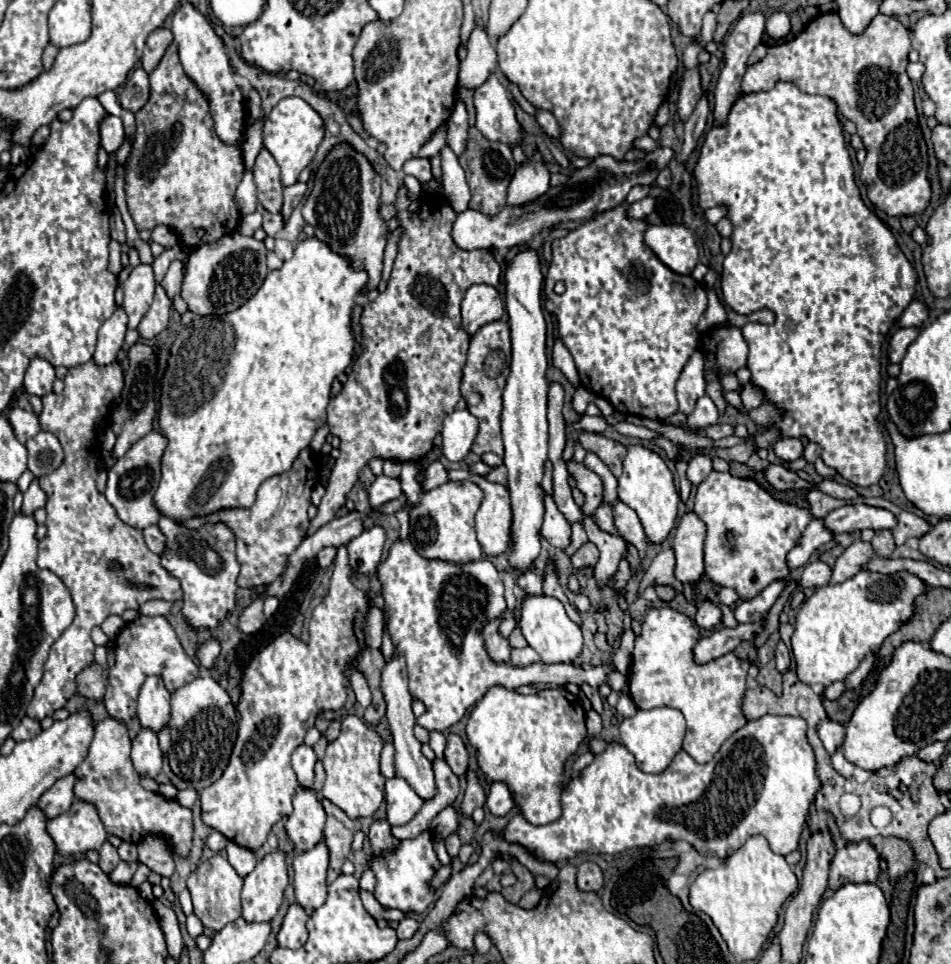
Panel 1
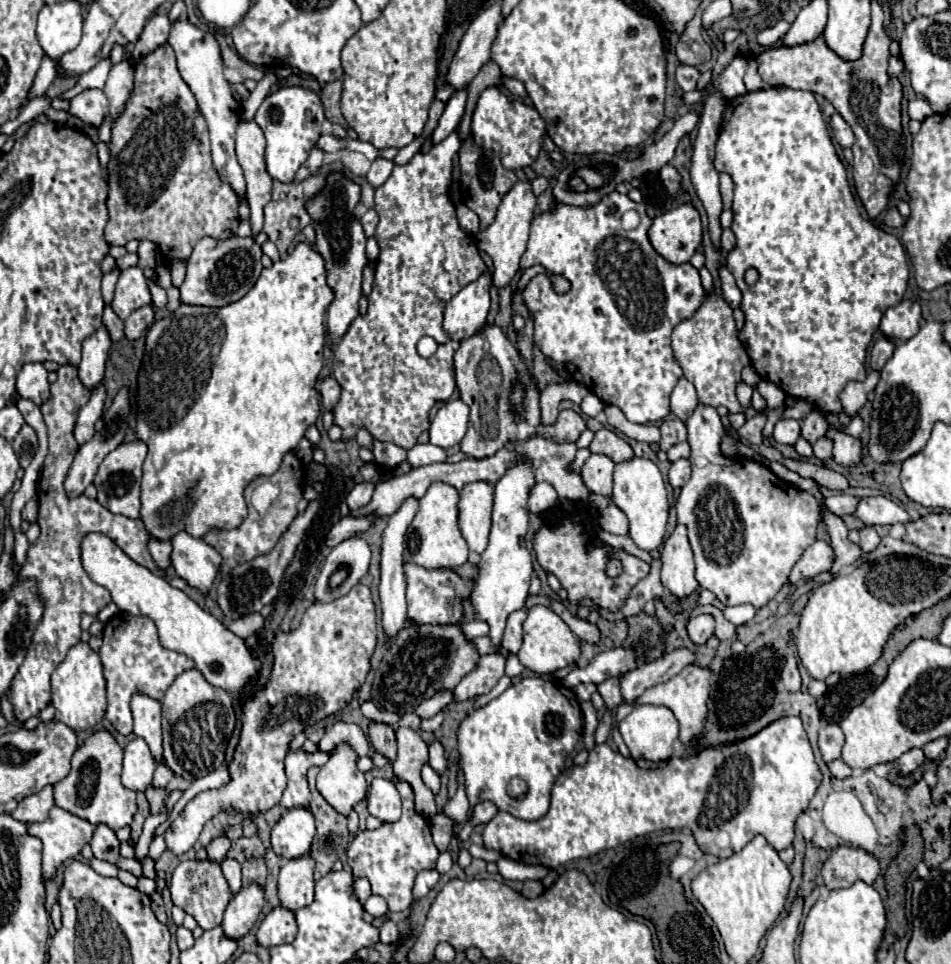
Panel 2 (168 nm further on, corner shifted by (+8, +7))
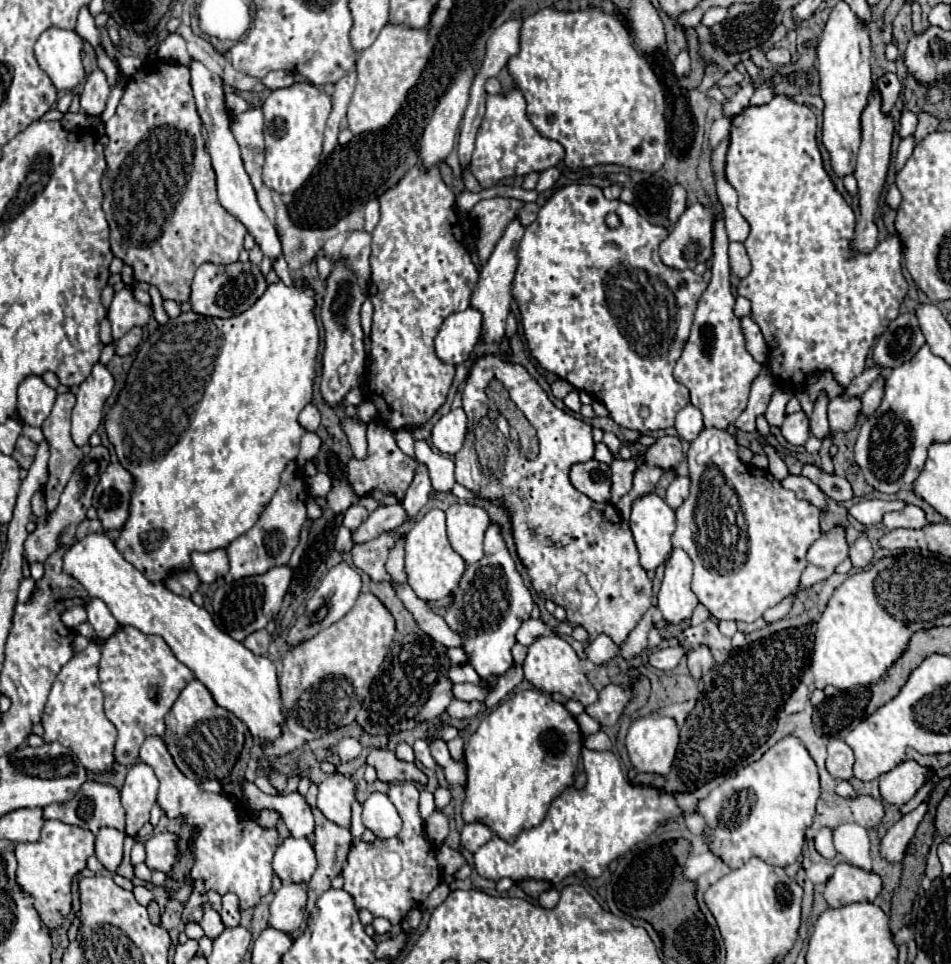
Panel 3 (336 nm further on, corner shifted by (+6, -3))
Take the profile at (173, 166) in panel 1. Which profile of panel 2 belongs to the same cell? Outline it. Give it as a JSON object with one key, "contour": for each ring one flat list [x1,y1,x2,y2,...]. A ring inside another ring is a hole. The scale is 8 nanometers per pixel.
{"contour":[[170,44,156,48,152,54,146,54,134,66,134,88,124,114,112,122,110,138,110,162,108,162,108,212,110,220,106,224,106,242,126,246,128,240,150,240,154,242,166,262,182,260,188,262,192,248,204,236,226,240,236,236,240,218,238,218,238,196,234,190,224,184,210,158,210,140,208,126,198,110,196,98,188,84,182,80,176,54]]}

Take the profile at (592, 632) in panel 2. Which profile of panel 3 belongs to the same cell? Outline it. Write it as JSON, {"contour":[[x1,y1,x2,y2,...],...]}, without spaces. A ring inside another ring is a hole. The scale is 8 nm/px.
{"contour":[[600,634,598,638,586,644,584,652,592,664,606,664,618,654,618,646,606,634]]}

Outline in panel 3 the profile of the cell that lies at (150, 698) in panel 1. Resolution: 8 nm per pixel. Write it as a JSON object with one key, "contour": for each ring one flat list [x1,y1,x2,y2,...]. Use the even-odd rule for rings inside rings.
{"contour":[[146,736,140,748,140,760,146,762,160,786,158,786,158,804,166,812,168,818,186,818,192,826,200,830,198,840,194,842,196,862,192,866,190,876,202,878,206,882,206,890,214,888,220,894,232,890,240,898,240,908,256,906,262,896,270,892,272,884,272,858,278,846,276,830,262,830,254,820,238,820,234,804,228,796,202,792,200,784,182,776,178,772,172,756,168,754,160,736]]}

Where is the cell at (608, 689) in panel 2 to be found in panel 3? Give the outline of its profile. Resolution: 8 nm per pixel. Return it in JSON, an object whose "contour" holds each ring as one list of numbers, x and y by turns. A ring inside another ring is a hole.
{"contour":[[548,634,548,636,538,636,530,646,528,646,528,656,524,660,524,676,528,682,532,682,538,690,542,692,560,692,566,698,578,700,584,706,590,706,598,700,598,692,594,690,594,686,588,682,586,674,580,668,580,658,576,656,576,652,572,650,572,646,556,636,556,634]]}

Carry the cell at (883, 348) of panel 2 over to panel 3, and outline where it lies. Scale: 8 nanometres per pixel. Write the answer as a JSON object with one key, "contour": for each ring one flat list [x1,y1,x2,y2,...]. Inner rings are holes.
{"contour":[[872,366,872,368,864,370,858,378,852,380,850,388,844,388,844,396,862,396,862,394,868,390,868,386,870,386,876,378,880,378,882,374,884,374,884,368,880,368,880,366]]}

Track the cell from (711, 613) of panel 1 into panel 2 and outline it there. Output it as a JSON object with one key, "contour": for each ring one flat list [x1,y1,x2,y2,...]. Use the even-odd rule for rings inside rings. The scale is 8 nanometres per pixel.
{"contour":[[696,616,688,622,688,636,694,644,706,644,708,638,714,634,714,618,712,616]]}

